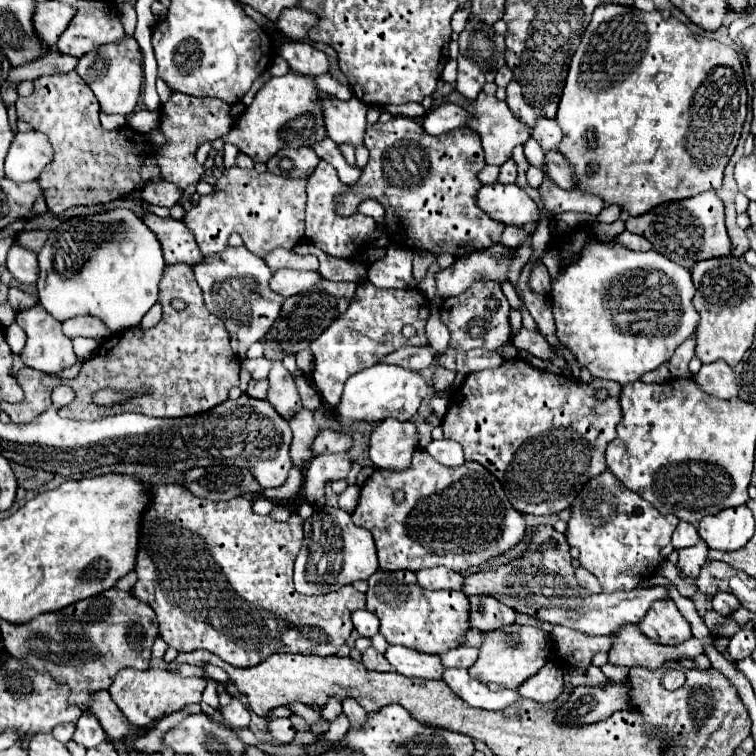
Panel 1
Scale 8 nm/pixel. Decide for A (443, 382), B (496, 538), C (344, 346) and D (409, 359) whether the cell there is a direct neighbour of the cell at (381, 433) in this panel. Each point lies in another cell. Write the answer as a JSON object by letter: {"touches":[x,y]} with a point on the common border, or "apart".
{"A":"apart","B":{"touches":[400,470]},"C":"apart","D":"apart"}

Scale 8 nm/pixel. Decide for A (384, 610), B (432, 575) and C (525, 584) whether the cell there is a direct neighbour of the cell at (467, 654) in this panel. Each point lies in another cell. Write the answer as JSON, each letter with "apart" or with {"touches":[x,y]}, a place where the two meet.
{"A":{"touches":[449,649]},"B":"apart","C":"apart"}

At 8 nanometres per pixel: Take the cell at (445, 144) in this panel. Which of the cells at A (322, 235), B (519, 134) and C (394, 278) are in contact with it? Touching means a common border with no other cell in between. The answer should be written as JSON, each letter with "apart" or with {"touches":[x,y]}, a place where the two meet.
{"A":{"touches":[336,205]},"B":{"touches":[480,143]},"C":{"touches":[402,246]}}

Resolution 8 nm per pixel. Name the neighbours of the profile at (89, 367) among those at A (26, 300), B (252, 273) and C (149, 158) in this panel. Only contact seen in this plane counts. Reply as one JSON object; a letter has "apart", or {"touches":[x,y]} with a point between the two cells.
{"A":"apart","B":{"touches":[214,314]},"C":"apart"}

